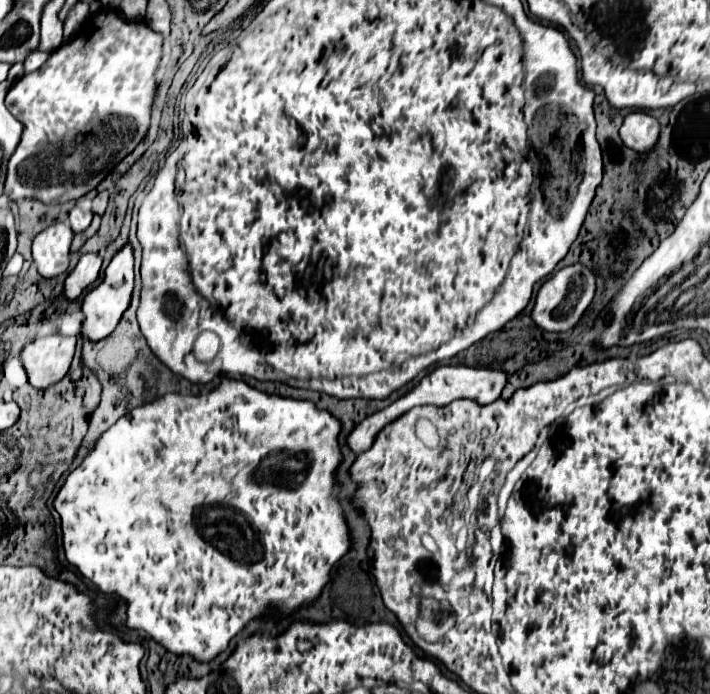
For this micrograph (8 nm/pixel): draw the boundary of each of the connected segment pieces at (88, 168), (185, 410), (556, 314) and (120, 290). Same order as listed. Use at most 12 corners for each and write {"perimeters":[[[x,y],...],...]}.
{"perimeters":[[[102,8],[8,90],[4,192],[64,204],[150,128],[164,36]],[[220,378],[54,498],[126,628],[210,662],[350,550],[342,424]],[[582,264],[540,286],[532,320],[570,330],[592,302],[596,280]],[[134,252],[114,254],[104,282],[84,298],[82,336],[102,340],[134,288]]]}

